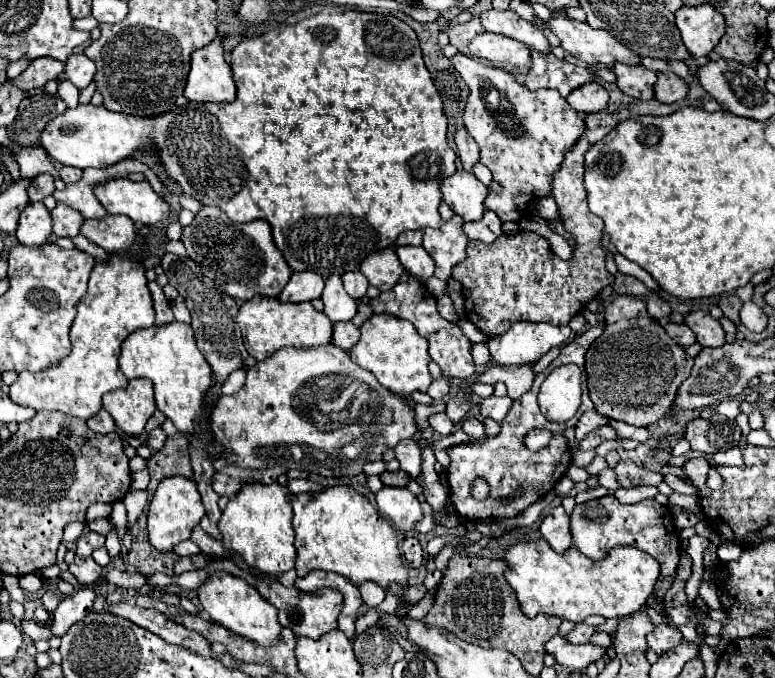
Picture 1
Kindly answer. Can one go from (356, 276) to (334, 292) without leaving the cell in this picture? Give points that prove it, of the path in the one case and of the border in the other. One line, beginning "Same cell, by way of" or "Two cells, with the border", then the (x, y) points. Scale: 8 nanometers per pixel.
Two cells, with the border (341, 276), (341, 280), (344, 289), (346, 290), (346, 293), (348, 293), (350, 297), (353, 297), (358, 303)

